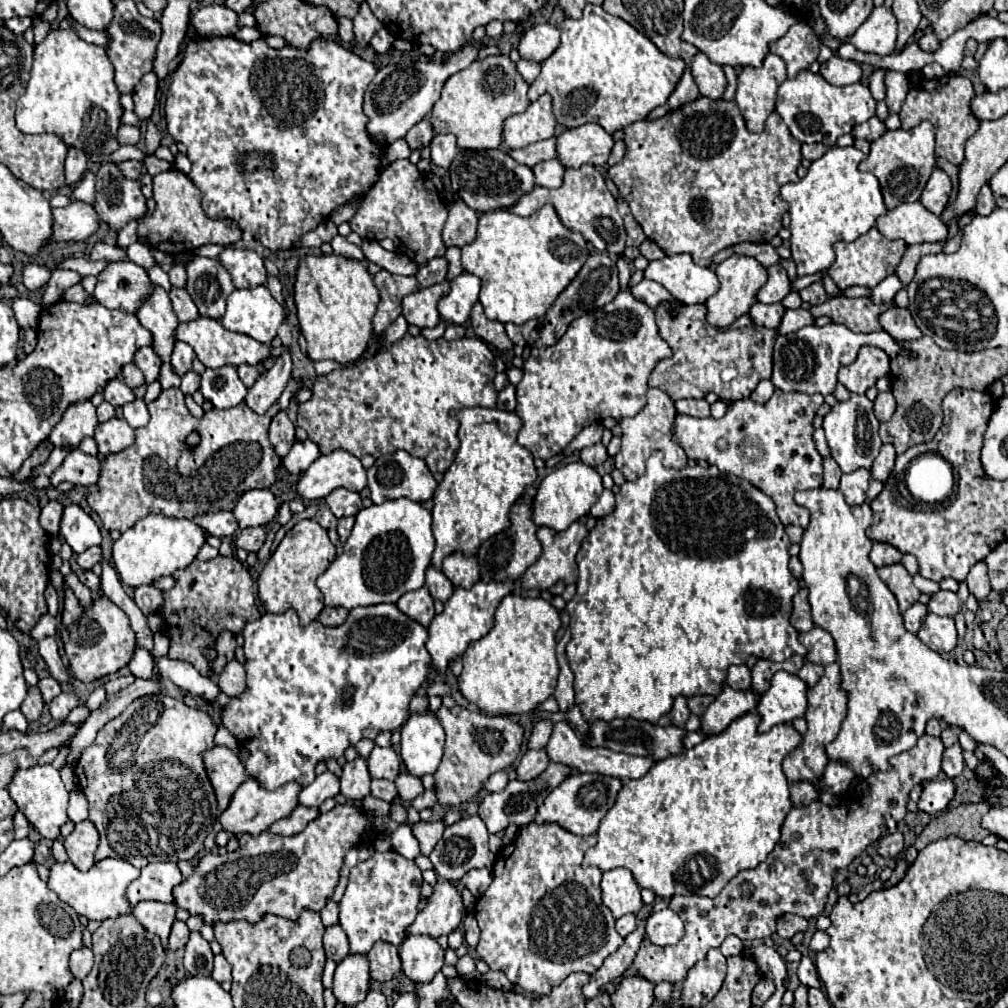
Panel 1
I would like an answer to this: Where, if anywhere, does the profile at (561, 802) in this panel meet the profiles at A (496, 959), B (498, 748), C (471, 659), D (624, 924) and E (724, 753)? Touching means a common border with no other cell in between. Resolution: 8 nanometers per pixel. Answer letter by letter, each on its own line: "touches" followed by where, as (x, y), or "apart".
A: touches (563, 828)
B: apart
C: apart
D: apart
E: touches (609, 809)

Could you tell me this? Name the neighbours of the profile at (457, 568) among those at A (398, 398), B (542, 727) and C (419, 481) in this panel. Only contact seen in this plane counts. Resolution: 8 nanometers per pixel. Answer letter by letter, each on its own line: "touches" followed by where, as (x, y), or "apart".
A: apart
B: apart
C: apart

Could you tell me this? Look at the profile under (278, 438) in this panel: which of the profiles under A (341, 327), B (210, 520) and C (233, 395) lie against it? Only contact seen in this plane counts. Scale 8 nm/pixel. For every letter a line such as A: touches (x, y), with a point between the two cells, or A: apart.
A: apart
B: apart
C: apart

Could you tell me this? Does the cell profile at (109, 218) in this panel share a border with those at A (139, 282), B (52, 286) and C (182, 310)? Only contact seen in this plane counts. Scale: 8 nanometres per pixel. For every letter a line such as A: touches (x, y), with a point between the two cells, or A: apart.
A: apart
B: apart
C: apart

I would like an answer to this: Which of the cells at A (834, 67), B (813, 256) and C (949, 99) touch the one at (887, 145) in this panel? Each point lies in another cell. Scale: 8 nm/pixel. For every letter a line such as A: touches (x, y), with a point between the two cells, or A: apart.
A: apart
B: touches (876, 179)
C: touches (933, 130)

